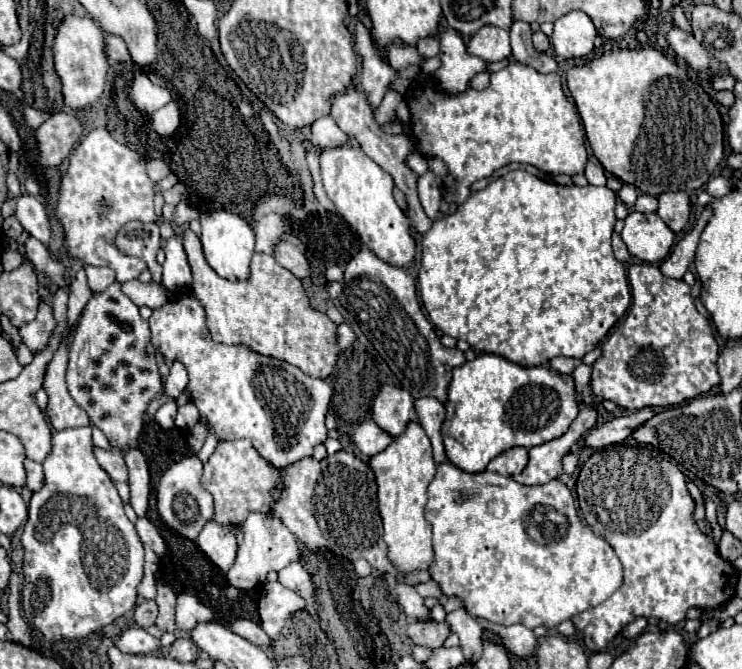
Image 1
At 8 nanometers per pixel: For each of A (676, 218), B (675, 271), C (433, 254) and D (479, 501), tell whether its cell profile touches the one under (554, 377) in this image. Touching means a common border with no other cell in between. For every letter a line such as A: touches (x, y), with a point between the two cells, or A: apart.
A: apart
B: apart
C: touches (511, 360)
D: touches (464, 469)

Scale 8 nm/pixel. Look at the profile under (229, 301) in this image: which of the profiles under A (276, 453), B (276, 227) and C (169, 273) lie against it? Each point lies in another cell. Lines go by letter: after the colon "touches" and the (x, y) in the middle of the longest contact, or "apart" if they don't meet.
A: touches (247, 346)
B: touches (264, 252)
C: touches (187, 260)

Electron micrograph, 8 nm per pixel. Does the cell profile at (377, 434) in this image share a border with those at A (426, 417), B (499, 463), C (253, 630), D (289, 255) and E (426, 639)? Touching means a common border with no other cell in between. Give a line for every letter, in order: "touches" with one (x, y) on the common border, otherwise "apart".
A: apart
B: apart
C: apart
D: apart
E: apart

